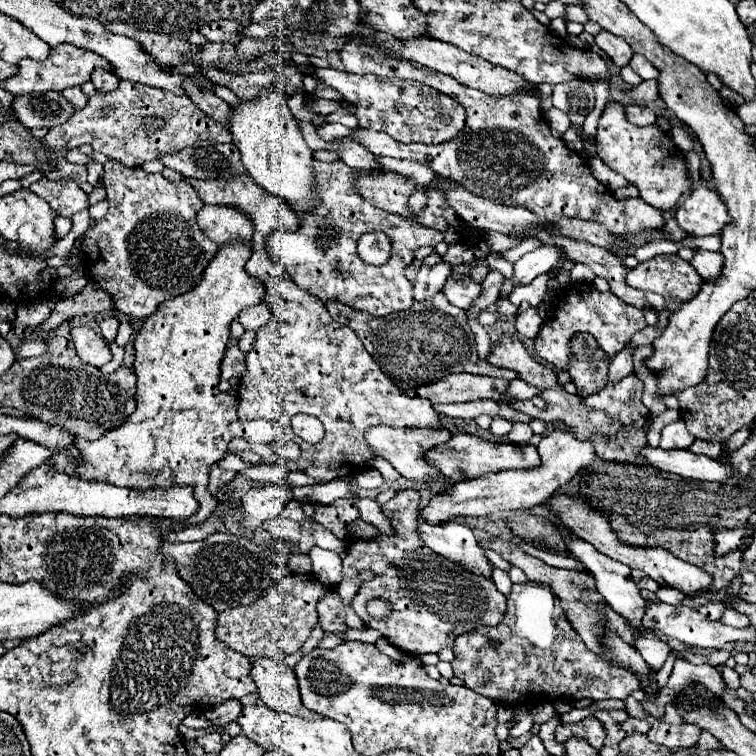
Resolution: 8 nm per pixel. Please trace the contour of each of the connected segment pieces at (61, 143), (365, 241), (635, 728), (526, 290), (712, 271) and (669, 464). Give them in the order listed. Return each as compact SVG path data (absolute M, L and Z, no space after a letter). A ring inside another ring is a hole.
M124 80L114 92L96 92L68 122L50 128L44 144L62 156L70 148L90 144L94 152L102 152L110 160L122 162L124 166L140 166L166 154L178 154L182 148L192 146L198 140L232 142L232 134L220 128L220 124L212 124L212 120L208 120L208 116L204 116L188 96L178 98L170 92L160 92L160 88L148 88L144 84ZM146 116L164 116L164 120L168 120L168 128L146 132L142 128L142 118Z
M382 232L364 234L358 242L360 258L372 266L384 264L384 260L388 260L388 256L390 256L390 248L392 248L390 240L386 236L382 236Z
M628 718L626 722L622 722L620 724L622 726L622 730L624 732L642 732L642 734L646 734L648 730L650 730L650 724L646 722L646 720L638 720L638 718Z
M548 272L534 279L526 286L518 286L510 293L509 299L514 306L520 306L520 302L530 303L530 306L538 308L544 302L545 293L547 293L547 284L550 278L558 276L558 272Z
M694 250L694 256L690 258L690 264L696 268L696 272L704 278L710 280L712 276L718 276L722 256L718 252L708 252L708 250Z
M642 448L640 456L648 466L672 472L694 480L716 480L724 482L734 476L734 470L720 464L718 458L708 458L702 454L692 454L690 450L662 450L662 448Z

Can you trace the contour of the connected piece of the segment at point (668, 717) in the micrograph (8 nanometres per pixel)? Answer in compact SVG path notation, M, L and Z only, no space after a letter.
M667 704L665 707L665 714L661 718L661 721L670 724L682 724L685 723L685 720L681 716L681 714L675 709L673 704Z

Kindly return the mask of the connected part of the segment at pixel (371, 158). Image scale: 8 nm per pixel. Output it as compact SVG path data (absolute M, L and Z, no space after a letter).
M354 140L340 142L340 156L342 156L344 164L348 164L352 168L358 168L358 170L380 168L380 162L376 160L376 156L372 152L368 152L364 146L356 144Z

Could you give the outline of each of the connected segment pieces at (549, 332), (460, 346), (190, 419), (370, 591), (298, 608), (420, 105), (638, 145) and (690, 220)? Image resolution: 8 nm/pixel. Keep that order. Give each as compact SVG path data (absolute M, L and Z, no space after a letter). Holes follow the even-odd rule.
M568 284L552 292L548 320L542 324L534 340L534 346L540 358L548 360L558 370L568 370L568 364L574 356L570 340L576 332L592 334L598 346L604 350L604 354L608 358L614 358L628 344L632 334L644 326L646 326L646 320L642 310L632 308L630 304L624 304L620 298L612 296L610 292L600 292L592 284Z
M440 292L430 300L414 302L408 312L398 312L384 318L376 318L368 312L356 312L346 304L336 302L326 304L326 308L338 322L350 326L356 332L356 336L364 342L366 350L376 360L380 370L402 390L432 384L456 372L484 374L506 380L518 378L516 372L496 368L478 358L474 336L466 324L466 312L448 304L448 300L444 300L444 294Z
M228 244L228 248L220 248L216 252L216 260L208 264L204 270L204 280L200 284L176 300L162 304L140 328L140 332L134 338L136 348L136 362L134 372L138 376L138 390L136 390L136 412L116 430L104 434L100 440L88 442L78 440L76 446L80 452L80 466L68 464L64 456L52 456L52 466L58 470L64 470L68 474L84 476L86 480L104 480L112 482L116 486L146 490L146 488L166 488L172 484L192 484L196 498L200 500L200 512L192 520L186 520L188 524L202 524L208 520L208 516L214 512L216 502L212 500L208 492L208 470L214 462L222 460L228 452L228 442L236 436L244 438L246 426L236 416L236 398L228 396L226 392L218 390L220 382L220 362L224 358L228 338L230 338L230 322L238 318L238 314L248 308L256 306L260 302L260 296L264 296L264 286L244 274L244 264L248 262L248 256L252 254L252 248L246 244Z
M402 490L396 494L394 500L382 506L382 512L400 512L396 520L390 520L394 526L394 536L380 536L380 540L348 540L346 542L346 558L342 560L342 576L344 578L356 578L360 570L370 568L376 578L372 582L360 584L356 596L352 598L354 612L366 622L366 626L380 630L390 644L404 650L406 654L438 654L442 648L452 648L456 636L474 630L478 626L498 626L506 614L506 596L500 594L492 580L480 580L480 576L472 576L470 572L464 572L462 568L456 568L456 564L448 564L448 560L442 560L442 556L436 556L418 536L416 528L416 508L420 504L420 494L416 490ZM394 562L396 568L390 568L388 564ZM374 598L384 598L392 604L392 616L386 618L386 622L372 622L372 616L368 614L366 606Z
M290 574L278 584L270 586L262 596L248 604L228 608L216 616L216 638L228 648L248 656L248 658L274 658L282 660L284 656L300 650L314 630L318 616L316 604L324 596L324 586L314 574Z
M312 68L310 74L342 92L344 100L356 106L358 126L386 132L398 142L442 144L452 140L464 128L464 108L450 96L444 96L426 84L400 78L378 78L372 74L360 76L336 68Z
M610 102L604 112L602 112L602 118L600 118L600 124L598 124L598 134L596 134L596 140L600 144L600 158L606 166L610 166L614 172L622 174L630 184L634 184L638 190L640 190L640 198L646 202L646 204L652 204L654 208L660 208L662 212L664 210L670 210L678 204L678 200L682 198L682 194L686 194L688 190L692 190L692 182L690 182L690 176L688 176L688 166L686 166L686 158L684 158L684 152L668 138L668 134L664 134L660 130L658 124L652 124L652 126L634 126L626 120L624 116L624 106L622 104L614 104Z
M696 188L678 206L676 220L690 236L720 234L722 228L732 222L724 202L710 188Z

